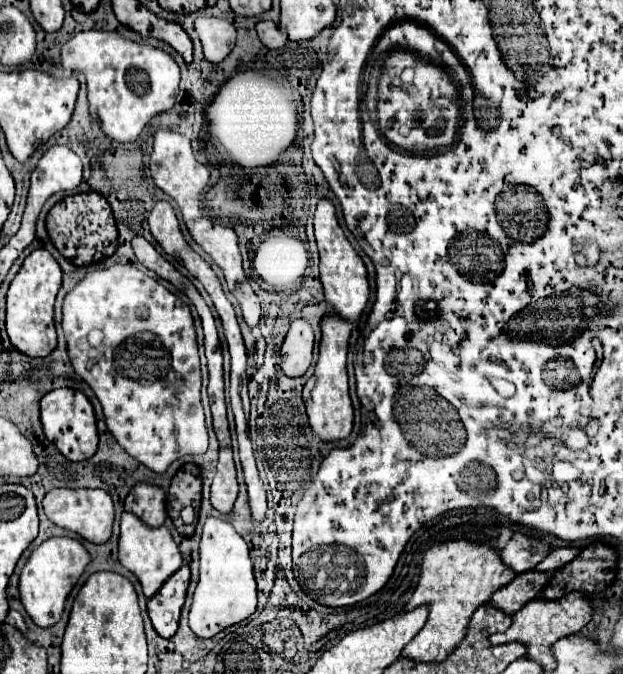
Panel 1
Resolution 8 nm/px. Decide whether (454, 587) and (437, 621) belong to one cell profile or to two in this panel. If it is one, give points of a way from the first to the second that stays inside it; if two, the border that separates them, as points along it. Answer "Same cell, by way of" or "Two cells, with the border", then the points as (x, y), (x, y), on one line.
Same cell, by way of (450, 605)

